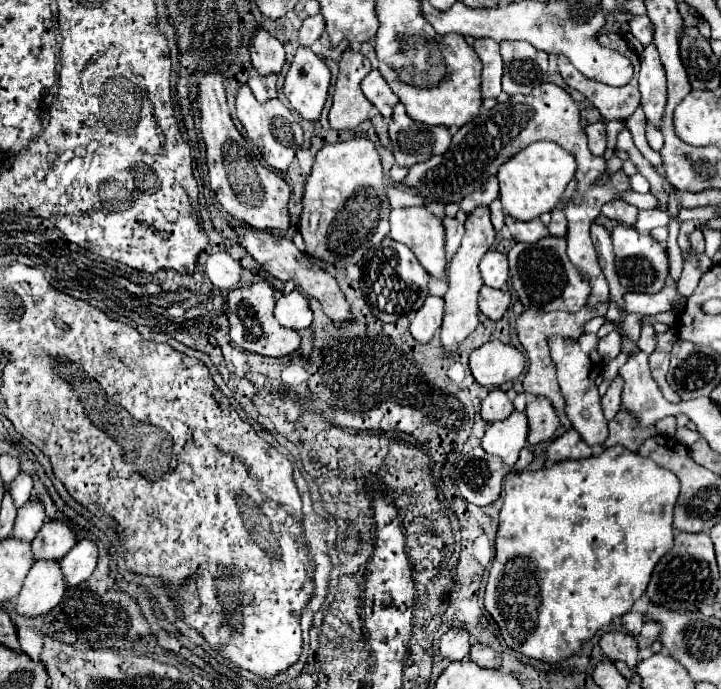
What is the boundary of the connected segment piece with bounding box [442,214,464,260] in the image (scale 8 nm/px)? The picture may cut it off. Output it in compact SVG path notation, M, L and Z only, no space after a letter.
M442 216L442 222L444 222L444 228L446 228L446 252L448 252L448 260L452 260L454 252L458 250L458 244L464 236L464 224L460 224L456 218L450 218L450 216Z

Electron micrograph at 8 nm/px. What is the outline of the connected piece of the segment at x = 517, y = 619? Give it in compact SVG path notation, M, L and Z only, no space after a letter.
M620 444L606 448L598 456L590 456L584 460L564 460L550 464L538 472L510 472L504 482L504 506L500 510L500 528L496 534L496 556L490 568L488 584L486 584L486 600L484 606L500 626L500 632L506 644L530 658L544 662L558 662L574 652L594 636L596 630L606 626L614 616L622 616L630 612L632 604L644 594L650 574L656 562L672 548L674 544L674 506L680 496L680 480L666 468L660 468L650 458L644 458Z

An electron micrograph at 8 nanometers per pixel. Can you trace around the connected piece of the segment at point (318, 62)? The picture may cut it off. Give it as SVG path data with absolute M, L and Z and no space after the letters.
M300 46L284 80L284 96L290 106L310 122L320 120L330 86L330 68L310 48Z

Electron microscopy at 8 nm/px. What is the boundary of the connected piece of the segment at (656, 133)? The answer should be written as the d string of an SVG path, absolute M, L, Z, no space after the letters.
M646 122L646 138L650 147L654 151L659 152L662 149L662 146L664 144L663 135L659 129L657 129L649 122Z

